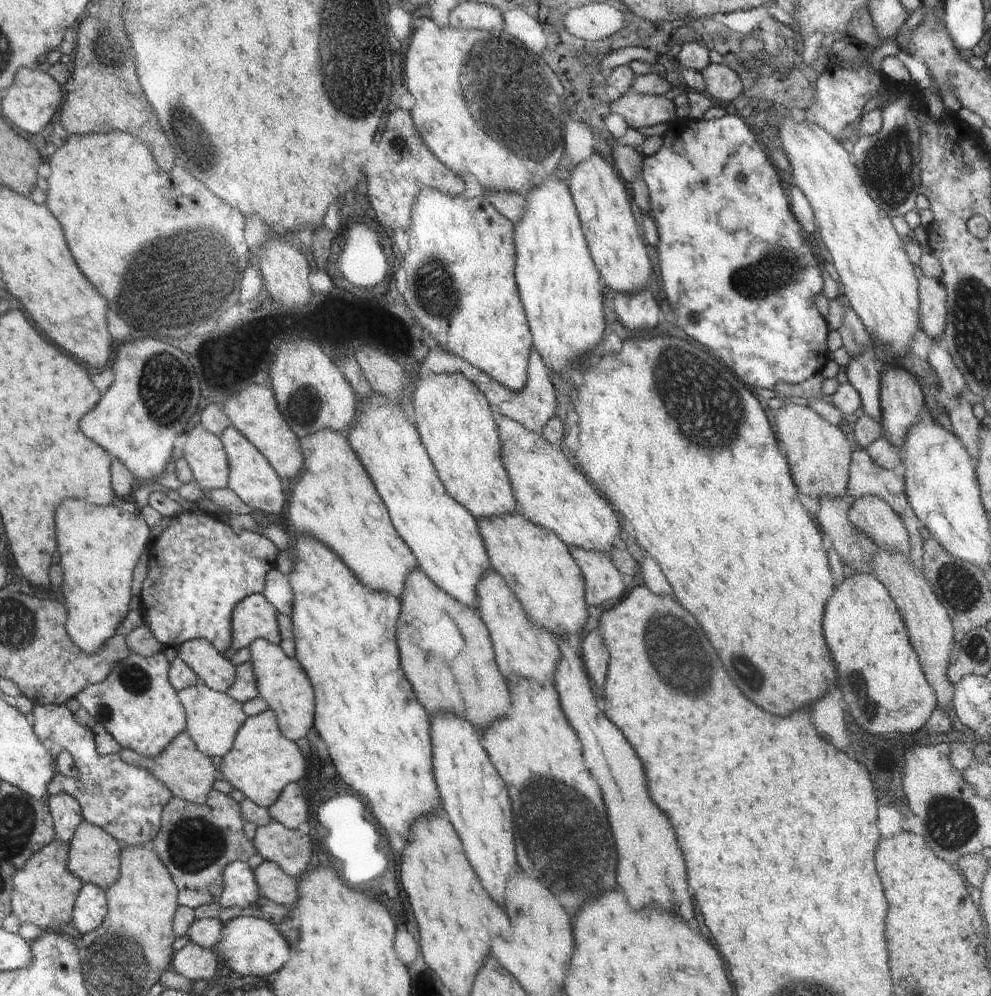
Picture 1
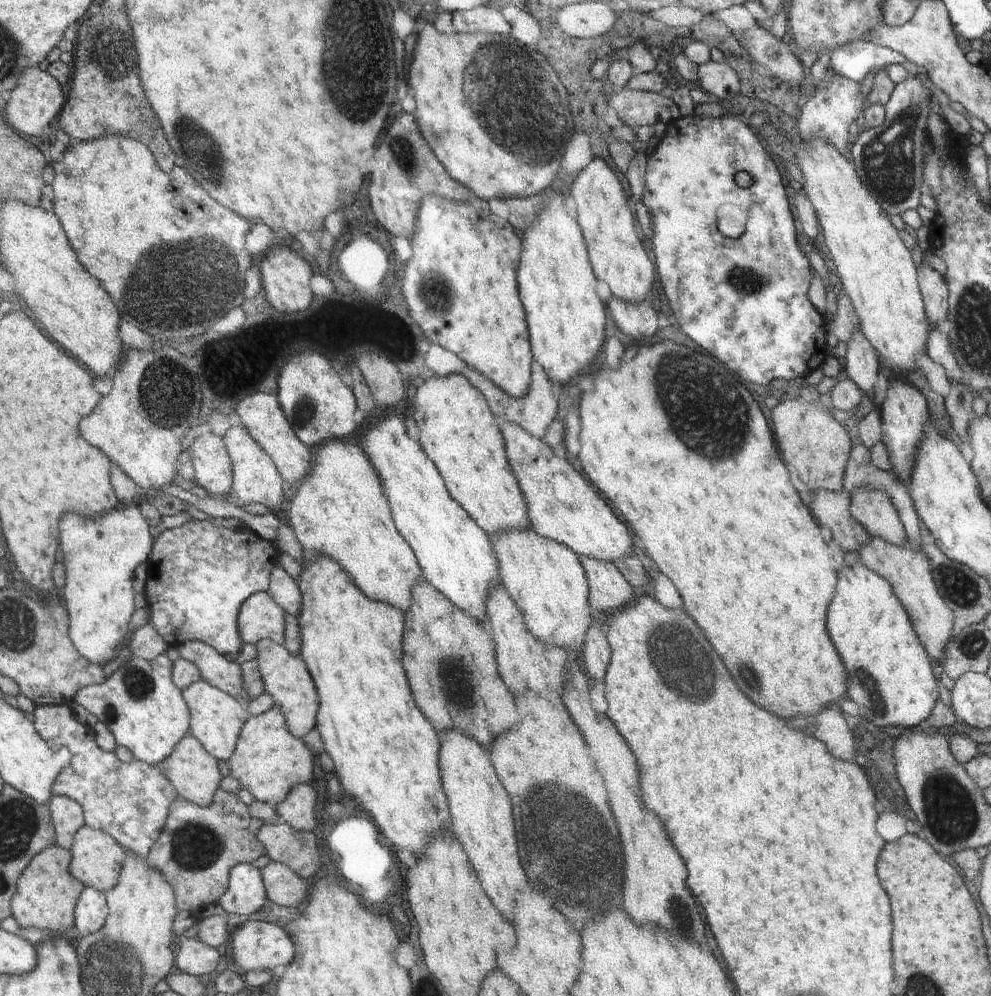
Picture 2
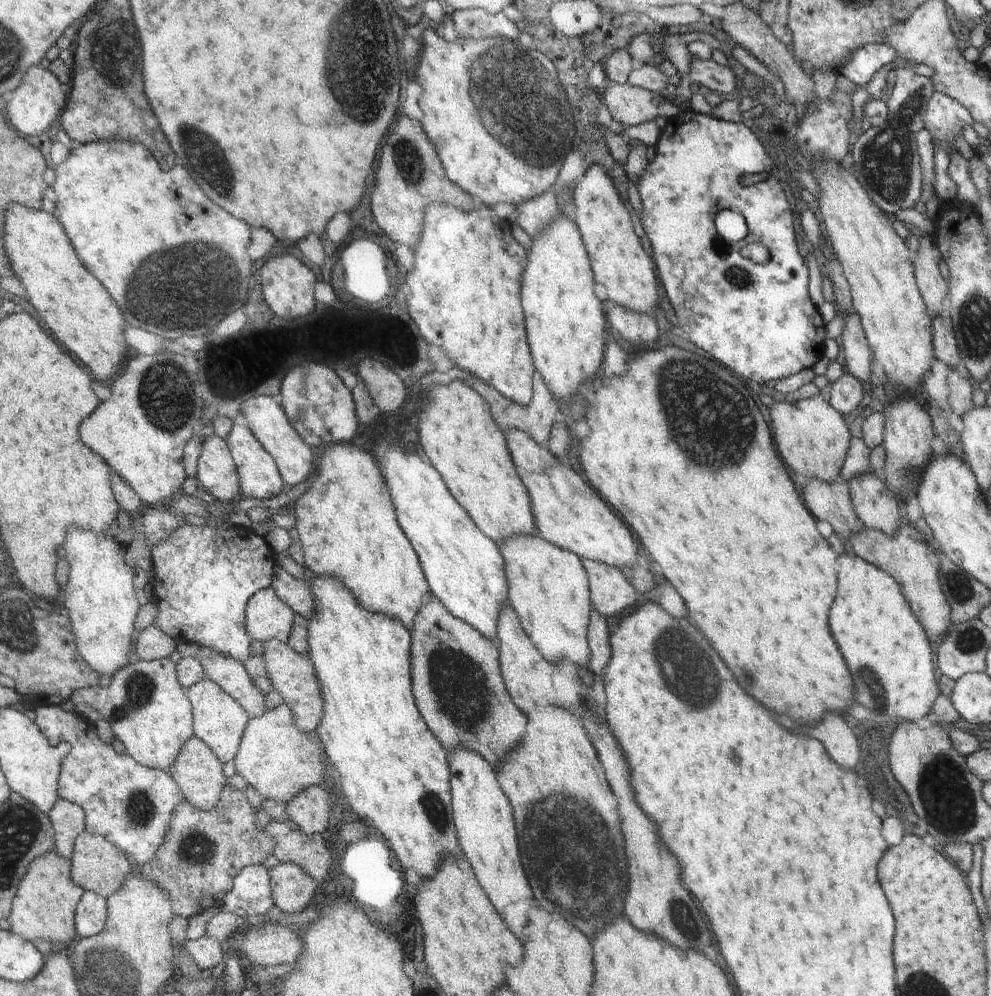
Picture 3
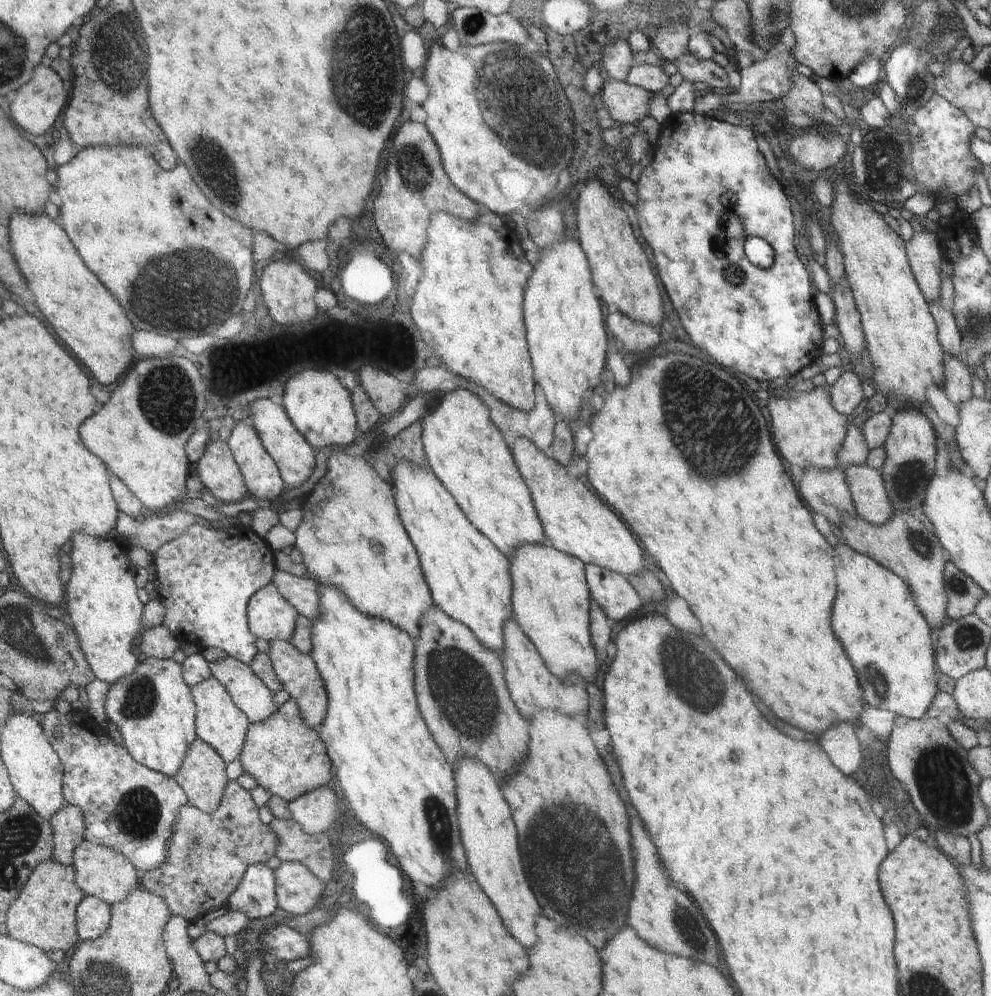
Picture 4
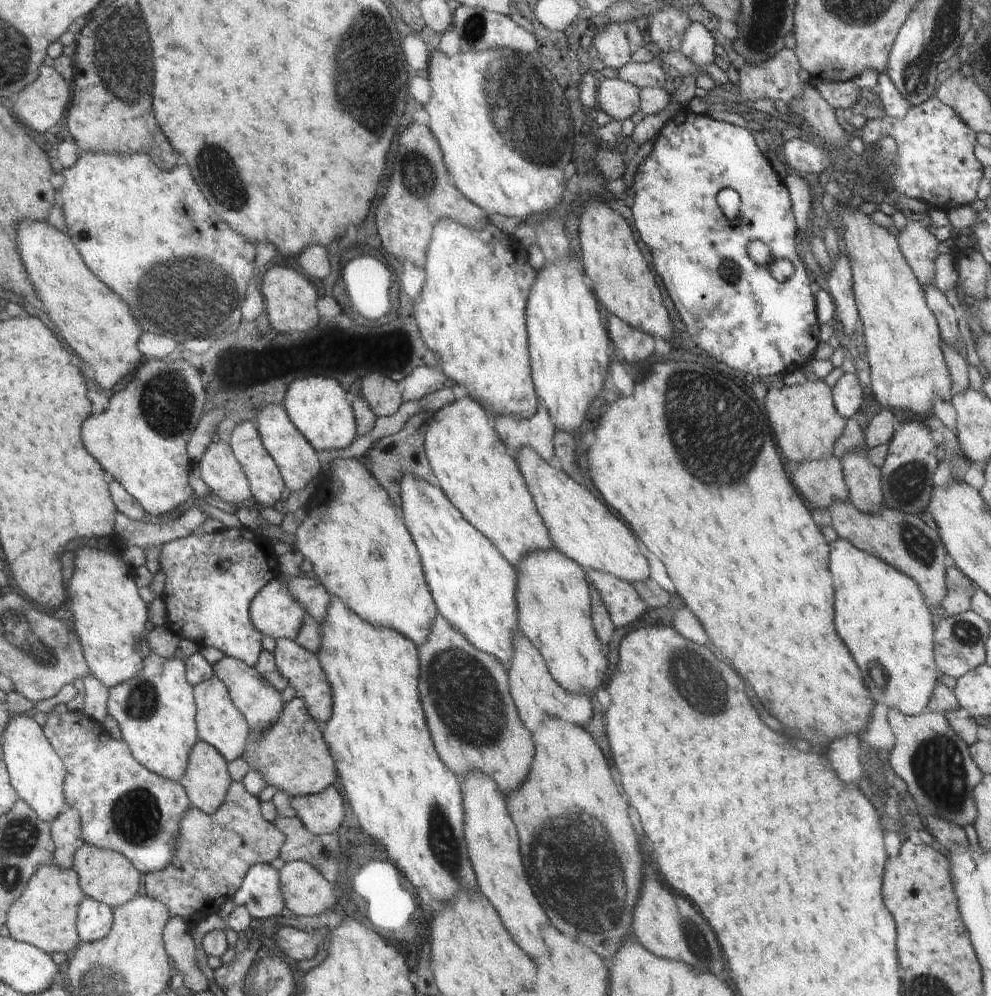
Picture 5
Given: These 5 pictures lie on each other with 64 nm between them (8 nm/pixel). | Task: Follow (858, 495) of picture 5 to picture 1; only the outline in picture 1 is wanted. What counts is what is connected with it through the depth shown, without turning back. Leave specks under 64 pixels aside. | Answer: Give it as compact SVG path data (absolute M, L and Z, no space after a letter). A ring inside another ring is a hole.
M856 497L847 515L851 523L876 546L881 545L903 555L909 554L912 538L898 514L881 497Z

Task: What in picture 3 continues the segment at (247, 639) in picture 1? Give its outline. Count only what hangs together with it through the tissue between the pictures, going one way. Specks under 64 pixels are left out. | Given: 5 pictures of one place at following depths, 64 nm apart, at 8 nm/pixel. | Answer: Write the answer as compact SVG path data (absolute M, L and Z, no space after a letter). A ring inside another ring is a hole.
M273 587L262 589L250 600L250 638L261 642L276 639L288 642L294 612L278 600Z

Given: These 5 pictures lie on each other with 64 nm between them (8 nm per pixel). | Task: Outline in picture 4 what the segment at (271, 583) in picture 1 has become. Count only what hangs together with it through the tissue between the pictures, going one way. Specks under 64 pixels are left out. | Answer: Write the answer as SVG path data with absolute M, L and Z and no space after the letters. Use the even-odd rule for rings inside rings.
M278 570L273 583L304 618L314 621L321 616L321 592L317 581L309 576L298 577Z

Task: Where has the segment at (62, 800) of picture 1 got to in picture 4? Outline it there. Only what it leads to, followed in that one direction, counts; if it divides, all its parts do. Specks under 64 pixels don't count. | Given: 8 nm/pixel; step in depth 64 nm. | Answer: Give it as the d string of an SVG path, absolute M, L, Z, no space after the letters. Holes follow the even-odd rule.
M67 803L51 820L55 828L57 848L55 856L62 864L74 865L78 846L87 836L87 822L84 810Z

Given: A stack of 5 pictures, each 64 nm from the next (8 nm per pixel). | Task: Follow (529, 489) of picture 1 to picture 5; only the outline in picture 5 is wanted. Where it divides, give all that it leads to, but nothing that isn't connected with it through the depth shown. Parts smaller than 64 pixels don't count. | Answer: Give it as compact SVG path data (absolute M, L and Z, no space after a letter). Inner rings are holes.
M530 446L518 448L515 455L518 456L518 464L529 483L538 512L541 513L542 520L545 520L550 538L560 553L580 564L586 572L594 568L618 576L631 585L634 582L644 582L650 576L650 564L638 552L630 530L616 516L612 516L612 512L588 488L574 482L574 477L555 466L553 461L542 460Z

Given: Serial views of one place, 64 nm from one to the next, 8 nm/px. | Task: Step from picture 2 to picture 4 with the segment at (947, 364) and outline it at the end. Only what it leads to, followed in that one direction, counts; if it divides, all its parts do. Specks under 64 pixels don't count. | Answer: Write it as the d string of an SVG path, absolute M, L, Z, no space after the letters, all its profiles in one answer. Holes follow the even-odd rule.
M941 299L932 300L929 304L929 311L932 318L934 318L934 322L936 322L938 342L942 346L942 352L958 358L960 353L963 352L963 348L956 319L954 314L952 314L952 310L946 310L942 306Z

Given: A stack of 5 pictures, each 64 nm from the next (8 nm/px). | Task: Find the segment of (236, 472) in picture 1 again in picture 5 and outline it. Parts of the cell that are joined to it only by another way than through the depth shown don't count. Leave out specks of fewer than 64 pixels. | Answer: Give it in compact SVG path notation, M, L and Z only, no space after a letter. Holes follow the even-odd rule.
M244 421L237 425L231 443L238 460L242 456L242 468L246 464L246 472L250 472L250 480L254 480L253 502L260 507L273 507L282 496L284 481L260 435L253 421Z

